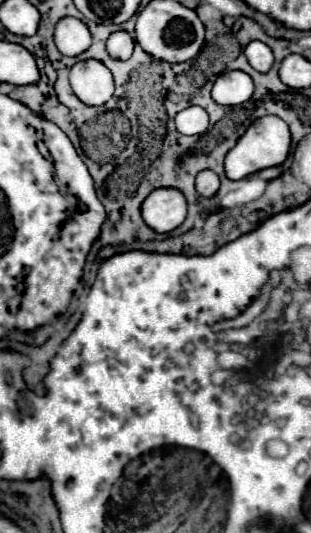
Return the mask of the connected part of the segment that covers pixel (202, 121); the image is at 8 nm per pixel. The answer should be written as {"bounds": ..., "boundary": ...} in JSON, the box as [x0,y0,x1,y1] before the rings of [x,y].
{"bounds":[175,107,209,135],"boundary":[[[187,107],[175,117],[177,131],[181,135],[203,135],[209,127],[209,115],[203,107]]]}

